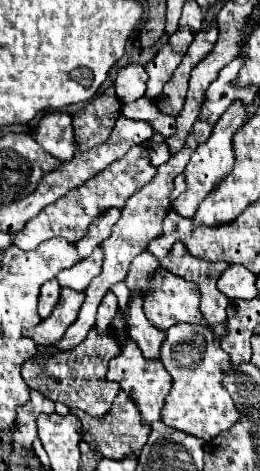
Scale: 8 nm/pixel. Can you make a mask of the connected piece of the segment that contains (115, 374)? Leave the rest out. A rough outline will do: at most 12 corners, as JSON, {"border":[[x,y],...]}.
{"border":[[128,340],[110,360],[118,382],[142,420],[160,420],[172,376]]}

